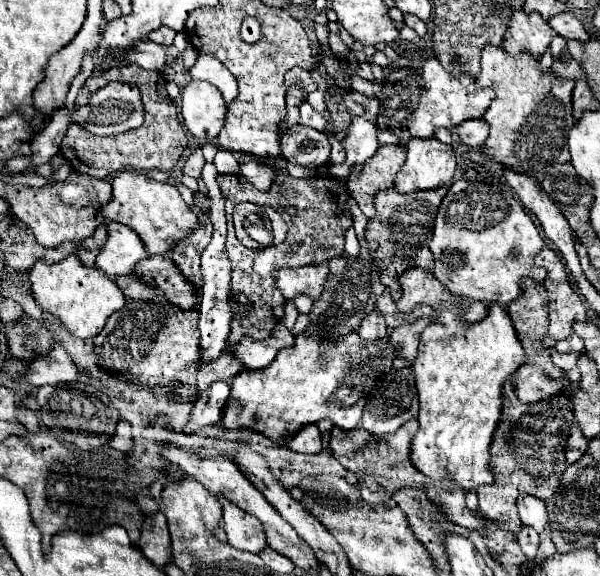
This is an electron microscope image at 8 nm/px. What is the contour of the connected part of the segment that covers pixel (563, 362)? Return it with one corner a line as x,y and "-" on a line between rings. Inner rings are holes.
551,351
551,359
557,367
563,369
563,373
569,377
571,381
571,387
567,389
569,395
573,395
573,391
577,389
577,383
579,383
579,369
577,369
577,359
579,359
579,353
557,353
557,351

